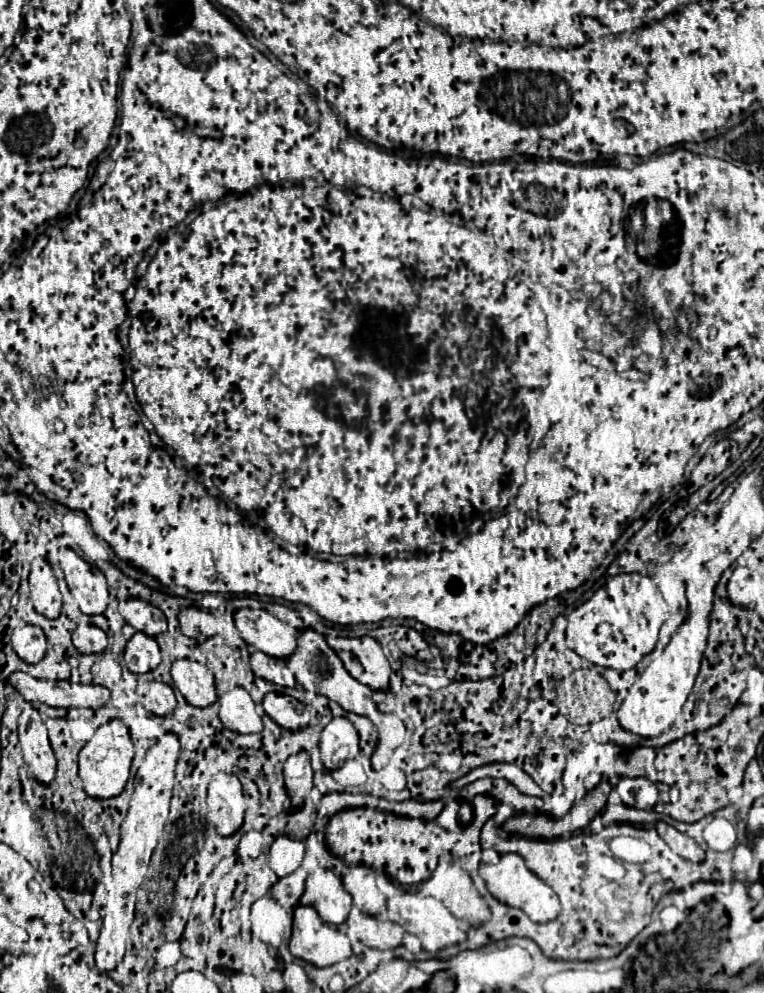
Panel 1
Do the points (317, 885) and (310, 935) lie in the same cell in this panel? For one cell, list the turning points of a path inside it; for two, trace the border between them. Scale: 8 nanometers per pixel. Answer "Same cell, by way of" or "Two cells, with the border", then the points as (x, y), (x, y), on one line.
Two cells, with the border (298, 903), (313, 906), (325, 924), (339, 927)

